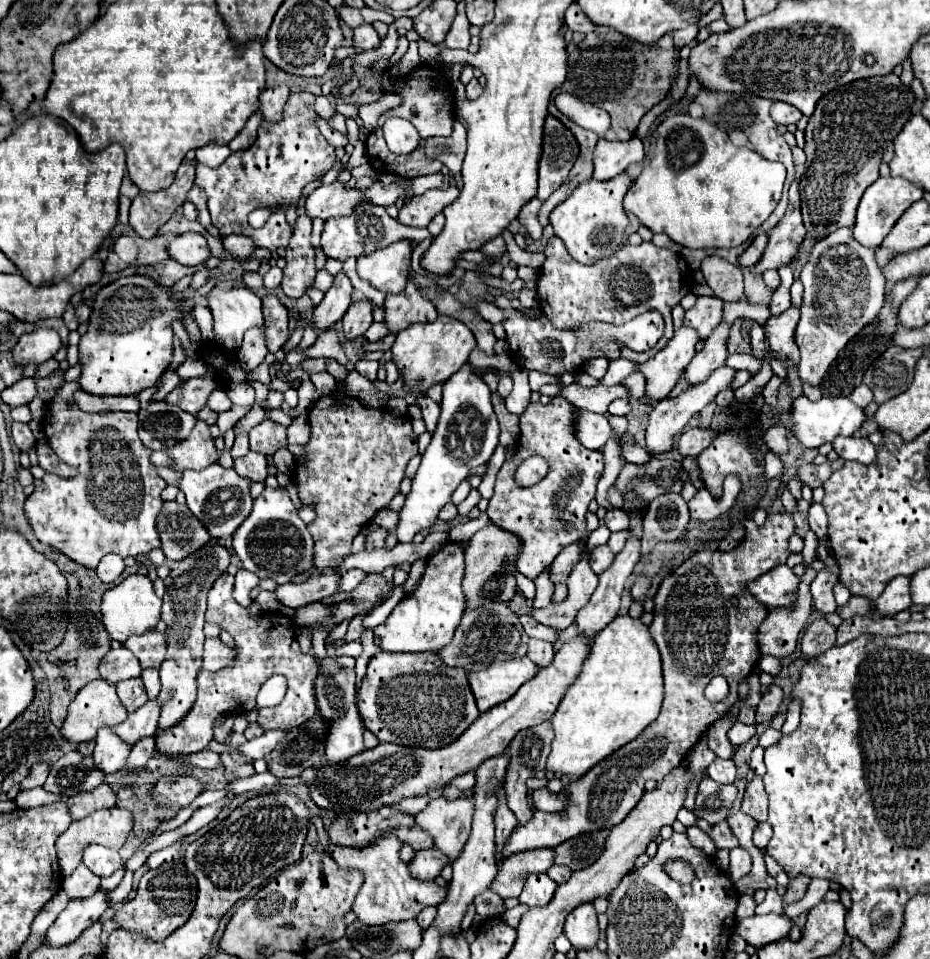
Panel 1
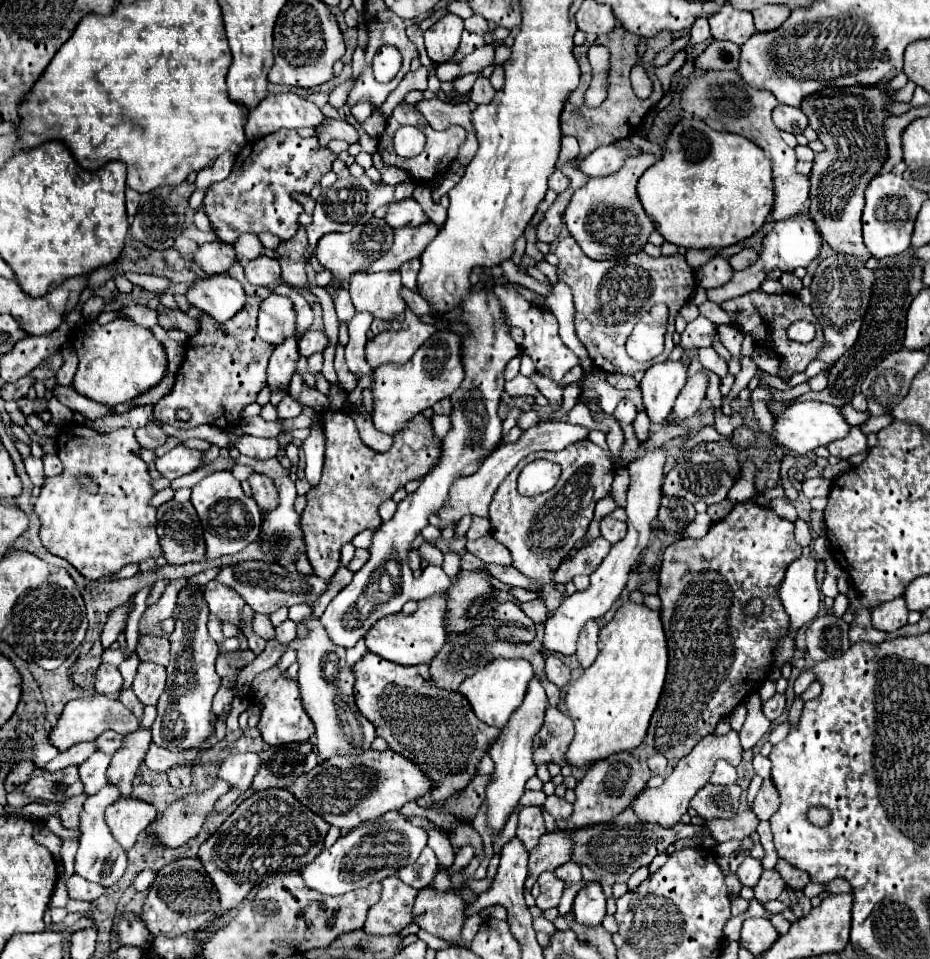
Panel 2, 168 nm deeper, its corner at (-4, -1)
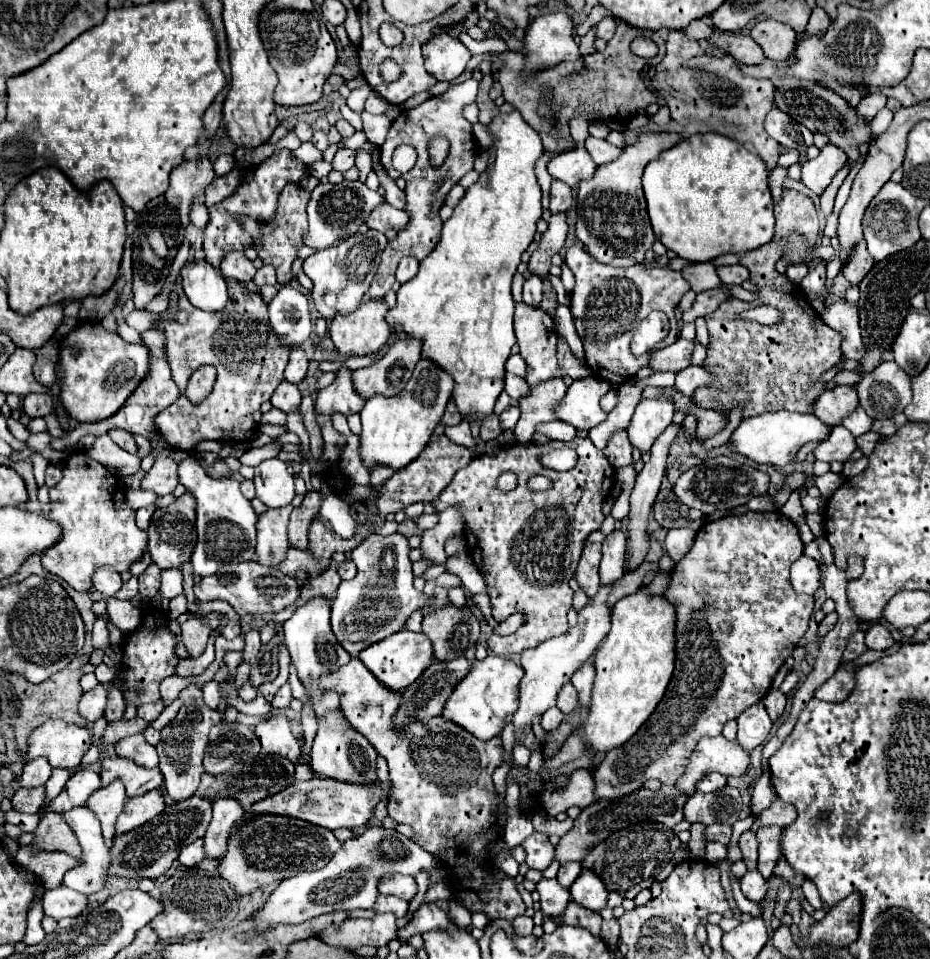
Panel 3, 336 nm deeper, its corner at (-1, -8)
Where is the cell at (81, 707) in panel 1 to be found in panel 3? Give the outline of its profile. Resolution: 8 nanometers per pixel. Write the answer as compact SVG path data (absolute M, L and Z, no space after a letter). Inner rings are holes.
M49 719L31 731L27 745L25 761L45 757L51 767L75 769L91 745L91 729Z

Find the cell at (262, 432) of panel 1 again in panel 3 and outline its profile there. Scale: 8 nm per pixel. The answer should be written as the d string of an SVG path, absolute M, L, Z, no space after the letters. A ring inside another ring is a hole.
M267 459L255 467L257 499L265 505L289 505L295 497L293 475L281 459Z

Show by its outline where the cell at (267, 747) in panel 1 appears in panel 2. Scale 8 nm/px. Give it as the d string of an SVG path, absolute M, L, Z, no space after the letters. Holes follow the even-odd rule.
M242 752L242 754L228 756L220 764L218 776L230 782L232 788L248 790L258 768L260 768L260 752Z

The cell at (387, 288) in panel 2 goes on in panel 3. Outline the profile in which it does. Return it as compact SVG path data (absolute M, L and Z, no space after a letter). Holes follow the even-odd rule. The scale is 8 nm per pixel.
M371 299L369 303L361 303L353 313L349 315L337 315L331 321L329 327L329 337L335 345L335 351L341 355L357 355L357 357L365 357L371 353L377 353L389 339L389 325L385 321L385 313L387 313L387 303L385 301L377 301Z

